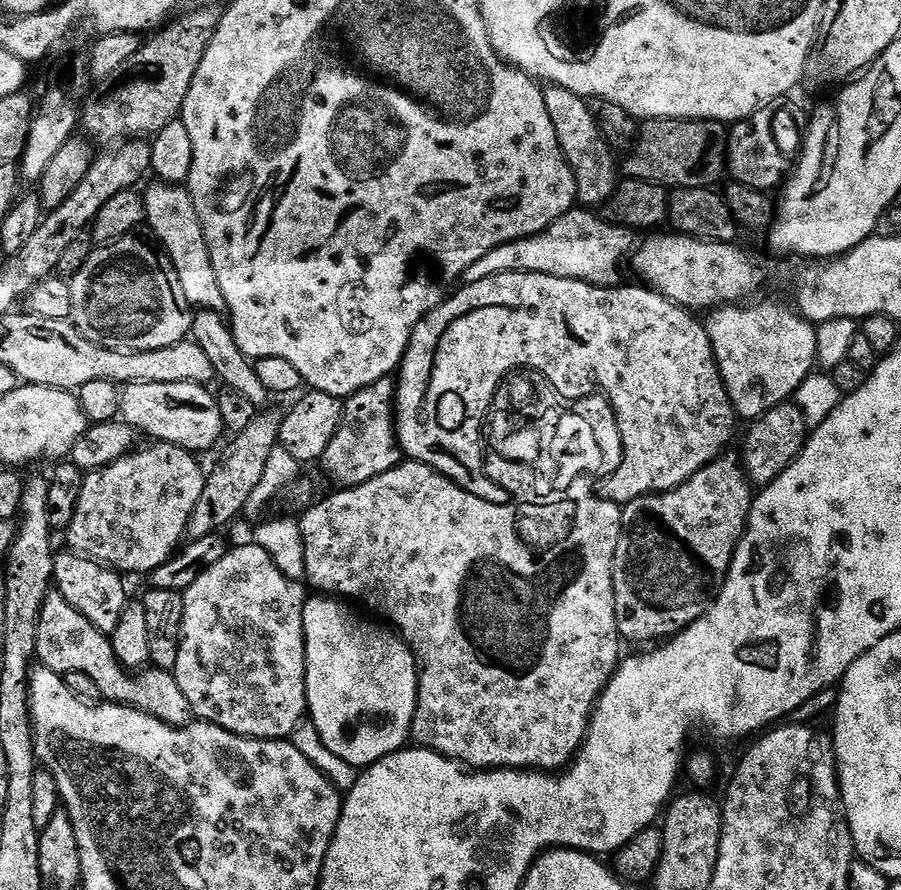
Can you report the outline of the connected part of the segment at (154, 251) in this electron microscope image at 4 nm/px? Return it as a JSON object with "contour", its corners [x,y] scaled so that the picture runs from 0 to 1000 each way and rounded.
{"contour":[[[148,263],[137,265],[124,274],[103,278],[100,290],[95,290],[95,299],[80,311],[82,348],[79,361],[92,378],[128,384],[148,396],[180,393],[210,381],[215,347],[206,339],[206,330],[202,330],[198,303],[193,303],[193,294],[189,294],[185,283],[164,270],[159,270],[155,263]]]}

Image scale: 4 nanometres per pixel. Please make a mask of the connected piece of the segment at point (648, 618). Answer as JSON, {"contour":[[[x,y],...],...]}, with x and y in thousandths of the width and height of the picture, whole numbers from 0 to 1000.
{"contour":[[[800,510],[796,517],[789,517],[782,526],[777,526],[757,546],[752,546],[743,553],[728,553],[724,557],[704,560],[700,564],[691,567],[690,571],[690,600],[686,604],[686,618],[681,618],[681,636],[679,637],[679,653],[681,654],[681,685],[684,698],[688,709],[689,720],[701,724],[715,724],[718,719],[733,721],[738,717],[750,713],[752,708],[758,708],[768,701],[776,692],[786,685],[786,682],[794,676],[795,670],[804,660],[804,651],[808,648],[808,642],[812,635],[812,624],[817,621],[821,607],[830,596],[830,580],[835,575],[837,561],[837,548],[832,543],[830,534],[826,530],[825,520],[817,517],[809,510]]]}

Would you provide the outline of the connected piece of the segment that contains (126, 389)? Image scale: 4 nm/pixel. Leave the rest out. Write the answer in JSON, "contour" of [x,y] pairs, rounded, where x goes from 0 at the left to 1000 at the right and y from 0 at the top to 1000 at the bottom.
{"contour":[[[214,428],[139,430],[133,443],[133,467],[152,487],[169,490],[164,492],[170,496],[223,510],[233,507],[251,485],[242,448],[231,439],[228,433]]]}

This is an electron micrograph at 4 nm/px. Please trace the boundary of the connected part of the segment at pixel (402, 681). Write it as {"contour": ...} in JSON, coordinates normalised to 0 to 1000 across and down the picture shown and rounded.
{"contour":[[[351,667],[347,671],[337,681],[342,804],[357,834],[362,834],[362,838],[370,847],[375,847],[380,856],[391,858],[396,865],[411,863],[415,856],[428,852],[435,845],[445,844],[454,835],[466,765],[462,737],[452,721],[434,704],[416,696],[403,697],[391,684],[394,682],[387,681],[381,673],[363,667]]]}

